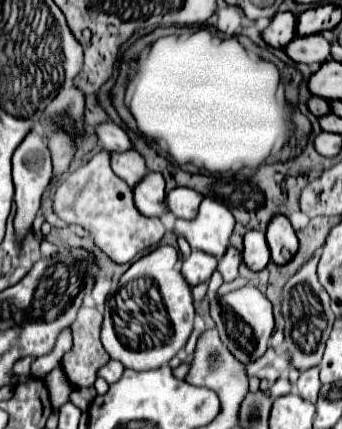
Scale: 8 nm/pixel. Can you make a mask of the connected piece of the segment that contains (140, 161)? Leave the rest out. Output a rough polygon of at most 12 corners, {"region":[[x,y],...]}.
{"region":[[137,151],[111,153],[111,167],[131,189],[149,173]]}

